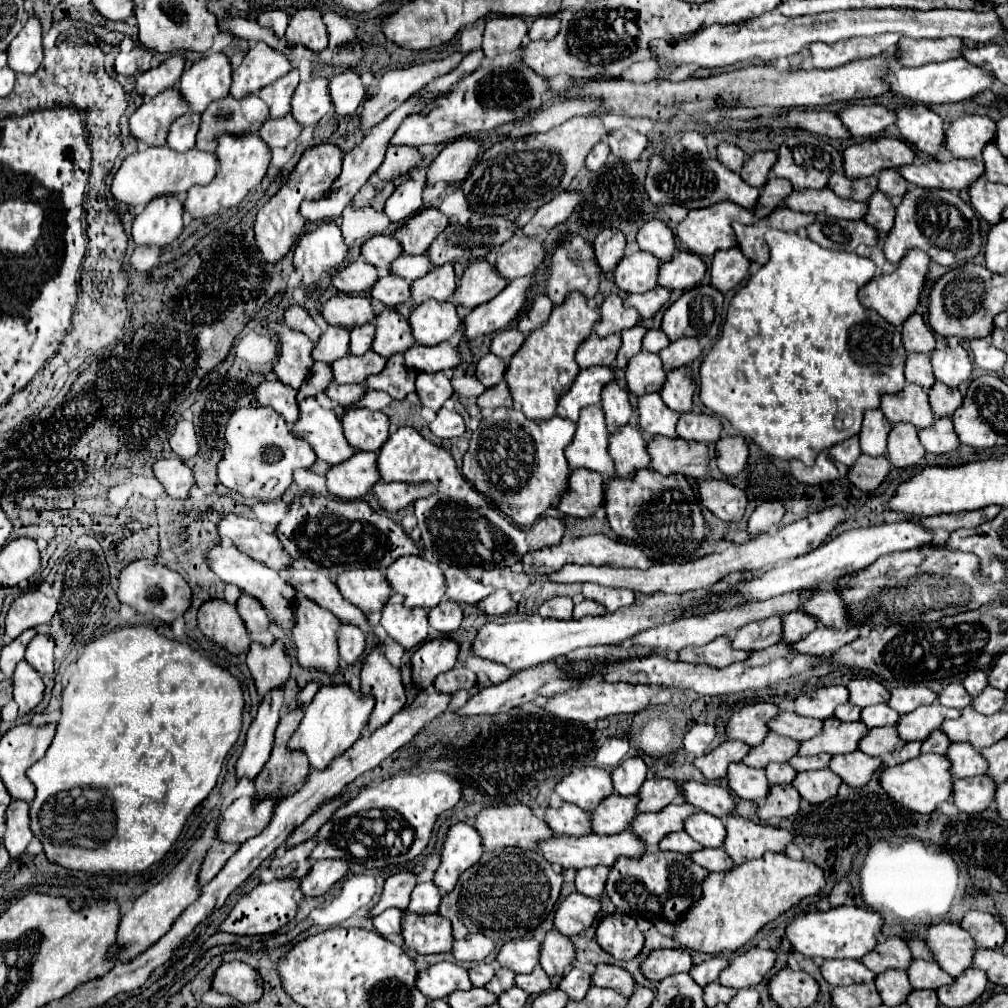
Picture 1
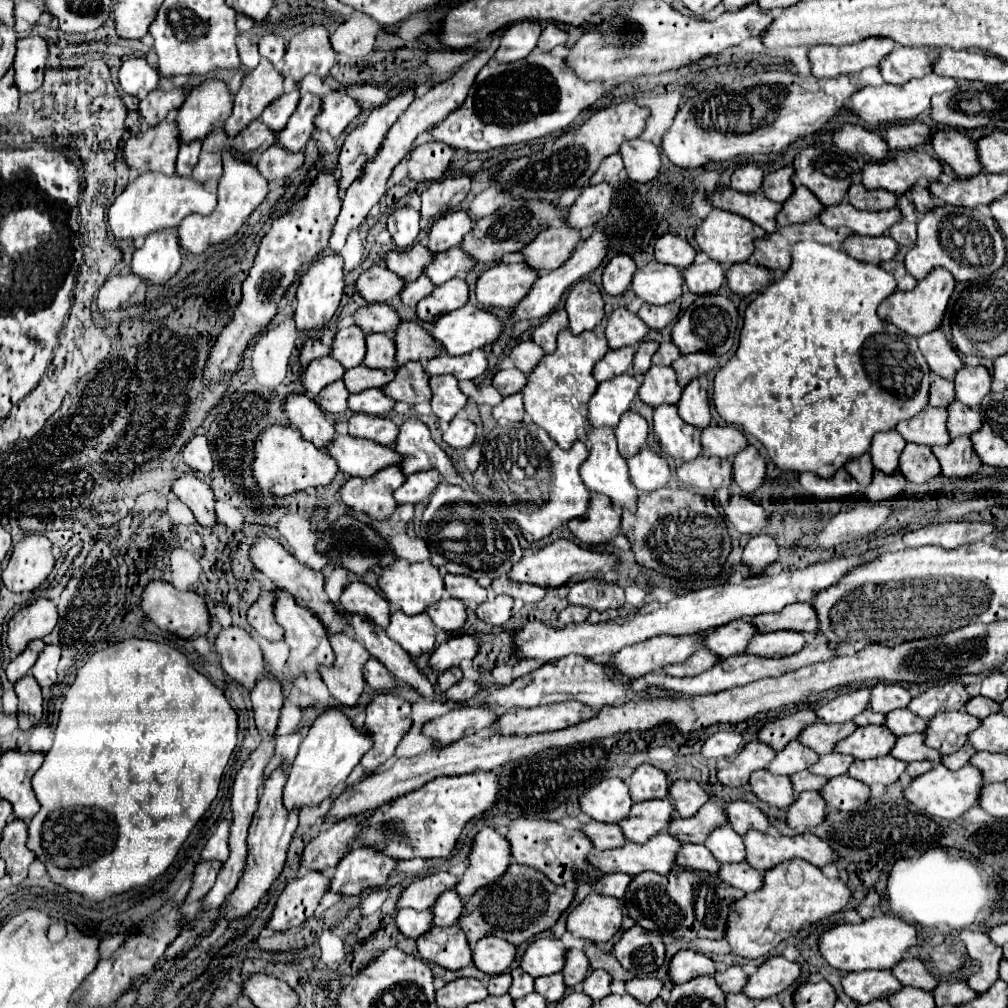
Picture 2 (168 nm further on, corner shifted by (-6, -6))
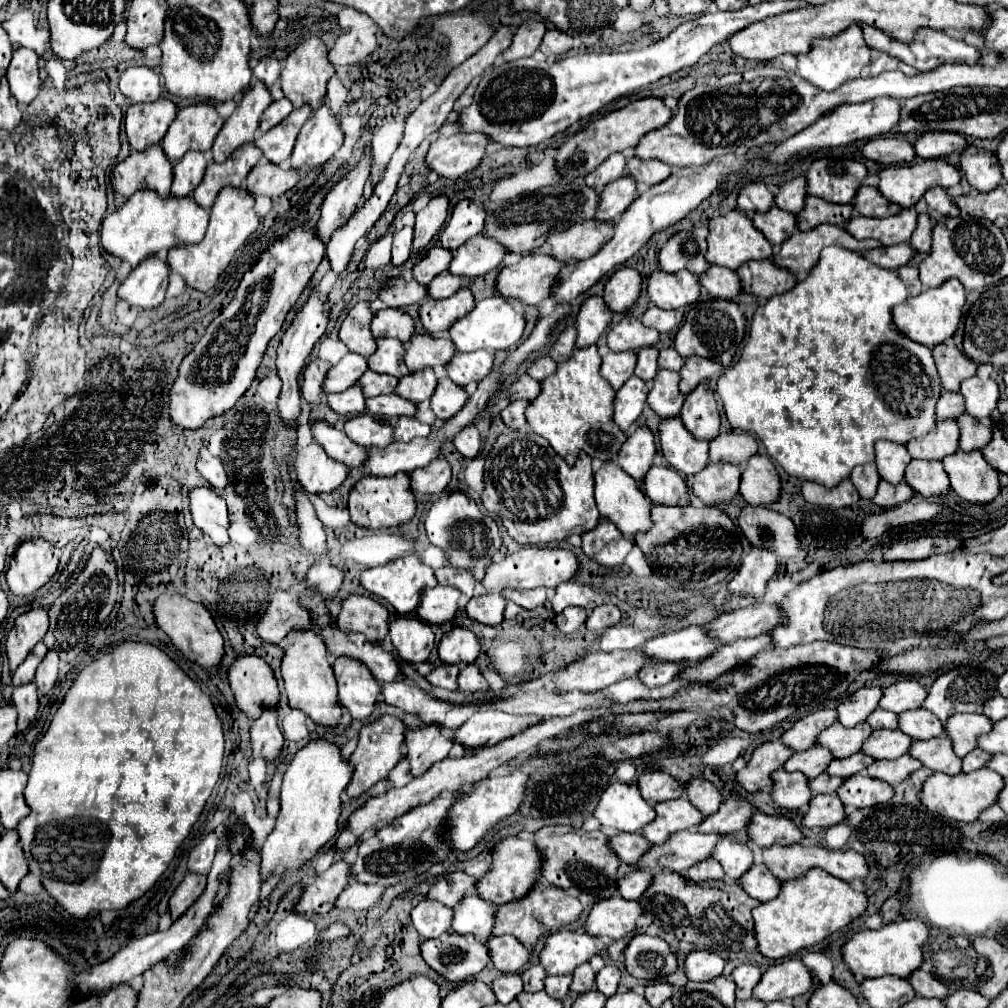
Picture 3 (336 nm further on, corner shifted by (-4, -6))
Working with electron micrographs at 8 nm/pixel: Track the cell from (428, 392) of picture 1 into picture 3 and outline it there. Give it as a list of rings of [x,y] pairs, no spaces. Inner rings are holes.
[[[442,378],[430,400],[430,408],[440,420],[448,420],[466,404],[466,400],[468,400],[468,394],[462,386],[454,384],[450,378]]]

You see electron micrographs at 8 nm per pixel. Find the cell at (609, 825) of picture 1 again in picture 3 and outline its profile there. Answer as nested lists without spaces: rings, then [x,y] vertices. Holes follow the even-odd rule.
[[[680,796],[678,800],[656,804],[656,818],[642,830],[642,836],[646,836],[650,844],[660,846],[674,832],[694,828],[702,820],[704,820],[704,814],[696,806],[692,806],[686,796]]]

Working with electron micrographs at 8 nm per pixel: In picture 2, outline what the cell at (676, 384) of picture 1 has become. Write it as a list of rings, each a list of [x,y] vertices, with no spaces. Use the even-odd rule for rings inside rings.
[[[692,380],[682,390],[682,398],[678,400],[678,414],[684,422],[688,422],[696,428],[706,428],[710,424],[708,392],[700,386],[698,380]]]

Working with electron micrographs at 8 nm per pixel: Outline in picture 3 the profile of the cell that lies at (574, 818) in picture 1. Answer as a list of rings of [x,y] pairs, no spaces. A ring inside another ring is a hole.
[[[626,832],[612,836],[610,846],[616,852],[616,856],[624,862],[618,869],[617,878],[622,878],[628,872],[634,872],[634,868],[627,869],[627,867],[636,866],[638,860],[642,858],[642,854],[652,848],[652,844],[642,834],[626,834]]]

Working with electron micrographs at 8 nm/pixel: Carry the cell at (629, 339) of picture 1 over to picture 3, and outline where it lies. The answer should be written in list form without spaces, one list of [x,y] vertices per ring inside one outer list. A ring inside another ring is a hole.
[[[642,348],[638,352],[638,364],[636,364],[636,376],[650,382],[658,372],[658,348]]]

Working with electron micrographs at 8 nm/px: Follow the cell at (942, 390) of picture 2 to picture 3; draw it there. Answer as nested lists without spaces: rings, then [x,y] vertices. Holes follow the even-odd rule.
[[[942,392],[936,406],[938,420],[958,420],[958,416],[964,412],[966,408],[964,408],[964,398],[960,392]]]

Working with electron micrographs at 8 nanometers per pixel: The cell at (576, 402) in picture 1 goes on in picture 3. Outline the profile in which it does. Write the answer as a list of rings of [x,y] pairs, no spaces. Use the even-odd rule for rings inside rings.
[[[632,376],[618,392],[616,392],[616,400],[614,400],[614,422],[622,428],[628,430],[642,414],[644,404],[646,404],[646,396],[648,396],[650,388],[644,380],[640,380],[638,376]]]

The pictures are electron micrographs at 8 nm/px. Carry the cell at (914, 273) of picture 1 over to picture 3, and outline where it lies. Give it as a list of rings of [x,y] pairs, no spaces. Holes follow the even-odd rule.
[[[948,280],[938,288],[924,290],[916,298],[906,300],[906,304],[898,304],[894,308],[894,324],[904,336],[910,336],[910,340],[926,344],[928,348],[934,348],[954,336],[964,312],[964,304],[966,304],[964,286],[960,284],[960,280]]]

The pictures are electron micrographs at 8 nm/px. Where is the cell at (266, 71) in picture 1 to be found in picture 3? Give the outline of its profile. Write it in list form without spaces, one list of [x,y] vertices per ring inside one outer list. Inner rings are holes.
[[[258,82],[254,88],[244,92],[234,114],[222,126],[220,134],[214,140],[214,146],[212,146],[214,162],[224,162],[238,146],[254,142],[254,134],[258,130],[260,116],[262,116],[264,108],[268,108],[270,102],[272,102],[270,90],[262,88],[262,84],[258,84]]]

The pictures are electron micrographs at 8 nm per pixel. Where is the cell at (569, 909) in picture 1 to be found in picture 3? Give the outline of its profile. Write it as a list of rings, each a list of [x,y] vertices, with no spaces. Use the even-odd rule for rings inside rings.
[[[608,898],[594,904],[584,928],[592,936],[620,940],[636,930],[636,922],[640,916],[642,908],[638,902],[624,898]]]

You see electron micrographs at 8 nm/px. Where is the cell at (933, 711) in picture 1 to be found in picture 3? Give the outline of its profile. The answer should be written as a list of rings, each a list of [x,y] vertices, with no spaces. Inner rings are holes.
[[[954,714],[946,722],[946,734],[952,738],[954,752],[964,758],[978,746],[978,736],[990,732],[992,726],[994,722],[984,714]]]

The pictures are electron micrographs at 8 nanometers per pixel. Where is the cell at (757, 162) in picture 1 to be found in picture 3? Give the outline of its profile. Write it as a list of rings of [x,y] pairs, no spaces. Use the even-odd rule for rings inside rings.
[[[798,176],[792,182],[786,182],[784,186],[780,186],[780,192],[774,198],[774,202],[782,210],[792,212],[792,214],[798,214],[804,208],[806,196],[808,196],[808,192],[806,192],[806,178],[804,176]]]

